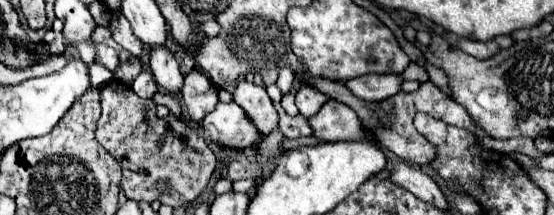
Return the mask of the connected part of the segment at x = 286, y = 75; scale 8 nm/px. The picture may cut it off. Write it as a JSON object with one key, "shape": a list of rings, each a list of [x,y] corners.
{"shape":[[[282,68],[280,70],[280,76],[278,76],[278,82],[276,82],[276,86],[280,88],[280,92],[282,94],[288,94],[290,90],[292,90],[292,70],[288,70],[288,68]]]}

